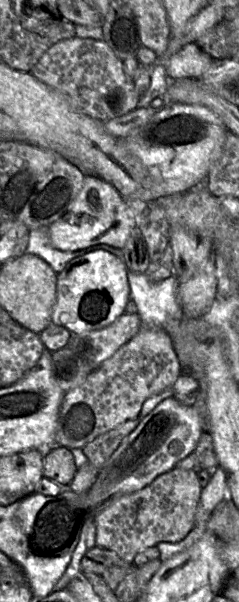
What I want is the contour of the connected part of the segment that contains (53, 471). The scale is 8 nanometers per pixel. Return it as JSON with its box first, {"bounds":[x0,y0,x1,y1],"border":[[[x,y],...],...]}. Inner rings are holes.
{"bounds":[43,446,77,486],"border":[[[54,446],[44,452],[43,475],[54,482],[68,486],[77,472],[71,449]]]}

